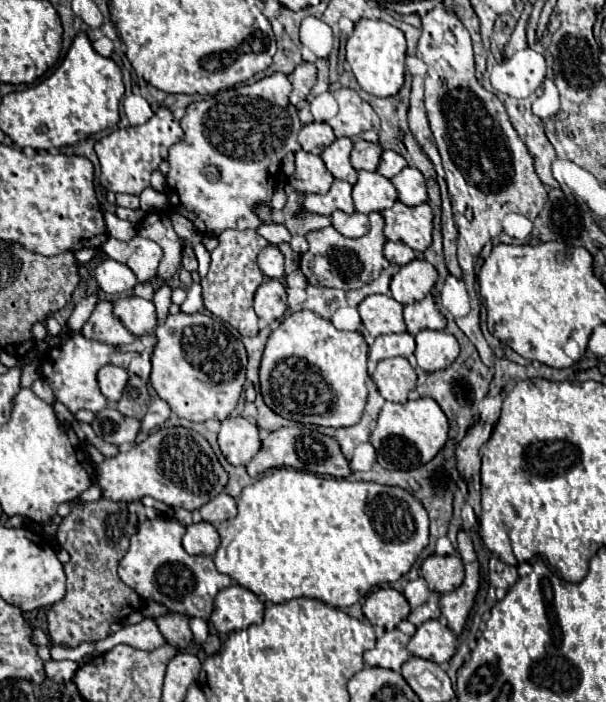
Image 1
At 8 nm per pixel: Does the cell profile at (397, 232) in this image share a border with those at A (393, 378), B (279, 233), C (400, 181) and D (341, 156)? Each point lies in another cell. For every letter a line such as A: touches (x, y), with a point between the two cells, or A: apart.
A: apart
B: apart
C: touches (410, 205)
D: apart

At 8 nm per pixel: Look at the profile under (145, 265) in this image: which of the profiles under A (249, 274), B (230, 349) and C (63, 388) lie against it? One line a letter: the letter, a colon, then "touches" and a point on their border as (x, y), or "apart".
A: apart
B: apart
C: apart

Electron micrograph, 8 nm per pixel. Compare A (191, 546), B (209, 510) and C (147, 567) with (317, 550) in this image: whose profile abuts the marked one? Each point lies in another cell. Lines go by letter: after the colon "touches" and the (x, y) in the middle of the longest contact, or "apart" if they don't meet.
A: touches (219, 542)
B: touches (228, 519)
C: touches (220, 571)

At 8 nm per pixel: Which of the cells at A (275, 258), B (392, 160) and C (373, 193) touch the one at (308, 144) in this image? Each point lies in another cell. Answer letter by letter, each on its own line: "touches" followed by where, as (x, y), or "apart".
A: apart
B: apart
C: apart

